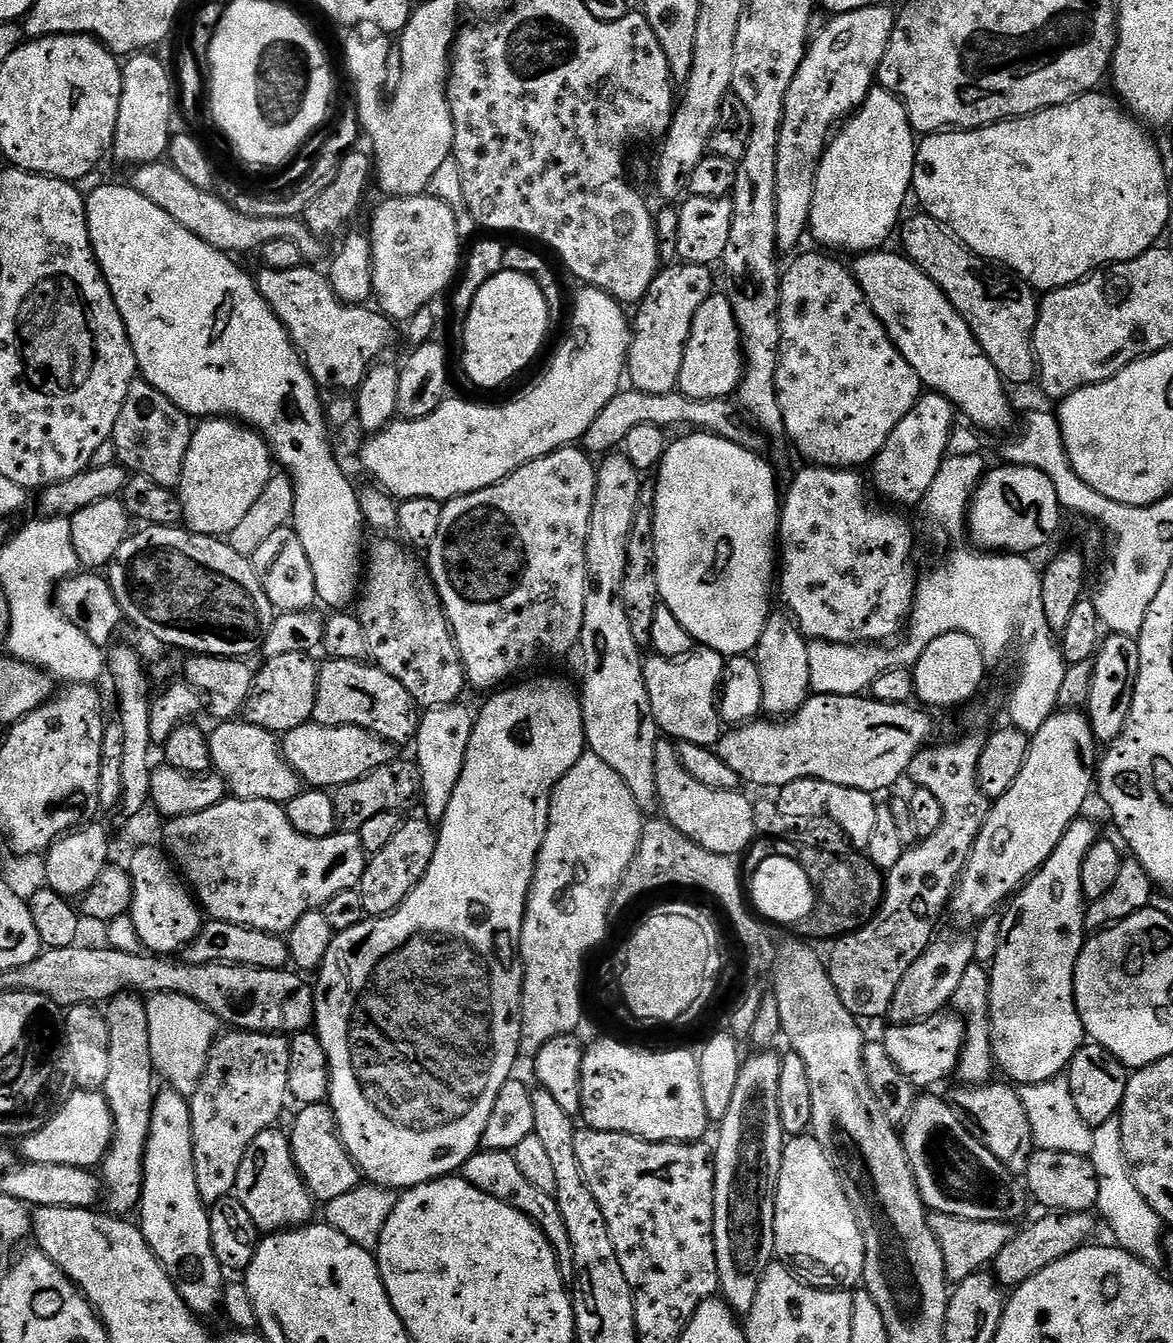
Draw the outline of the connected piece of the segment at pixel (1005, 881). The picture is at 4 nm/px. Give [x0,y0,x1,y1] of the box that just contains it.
[950,710,1098,922]

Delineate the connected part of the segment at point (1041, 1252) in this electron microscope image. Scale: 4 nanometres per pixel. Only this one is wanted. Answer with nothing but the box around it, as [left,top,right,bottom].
[994,1211,1098,1289]

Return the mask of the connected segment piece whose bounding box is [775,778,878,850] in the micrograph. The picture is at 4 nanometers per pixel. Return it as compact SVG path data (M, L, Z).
M802 778L798 782L790 782L779 789L775 797L778 810L782 810L786 818L800 822L800 820L816 820L819 816L825 816L826 819L833 820L848 835L849 842L860 850L867 850L870 846L878 807L876 800L877 797L873 793L863 792L850 786L834 786L834 782L822 782L814 778Z

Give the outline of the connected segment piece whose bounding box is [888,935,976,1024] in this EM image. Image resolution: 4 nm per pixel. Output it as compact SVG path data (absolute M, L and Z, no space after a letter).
M971 935L948 936L945 940L940 939L933 939L918 958L918 962L914 962L910 970L906 970L906 978L902 978L888 1010L892 1024L913 1024L945 1011L952 995L958 990L958 982L962 982L962 974L966 974L966 970L975 961L976 941Z

